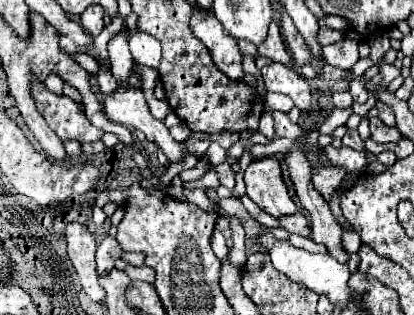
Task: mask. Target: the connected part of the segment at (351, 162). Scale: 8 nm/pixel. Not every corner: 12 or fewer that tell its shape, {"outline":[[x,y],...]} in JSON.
{"outline":[[350,147],[326,151],[330,163],[348,173],[366,167],[366,153]]}

